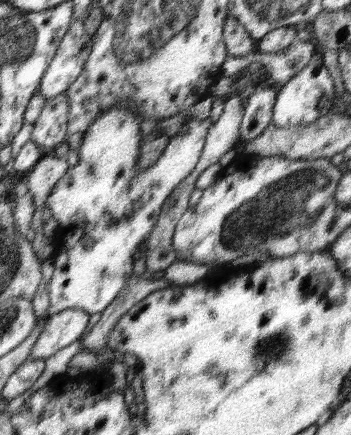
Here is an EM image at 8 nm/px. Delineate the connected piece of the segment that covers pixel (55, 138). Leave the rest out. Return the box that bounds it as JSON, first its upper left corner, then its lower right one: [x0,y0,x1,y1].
[31,93,69,148]

